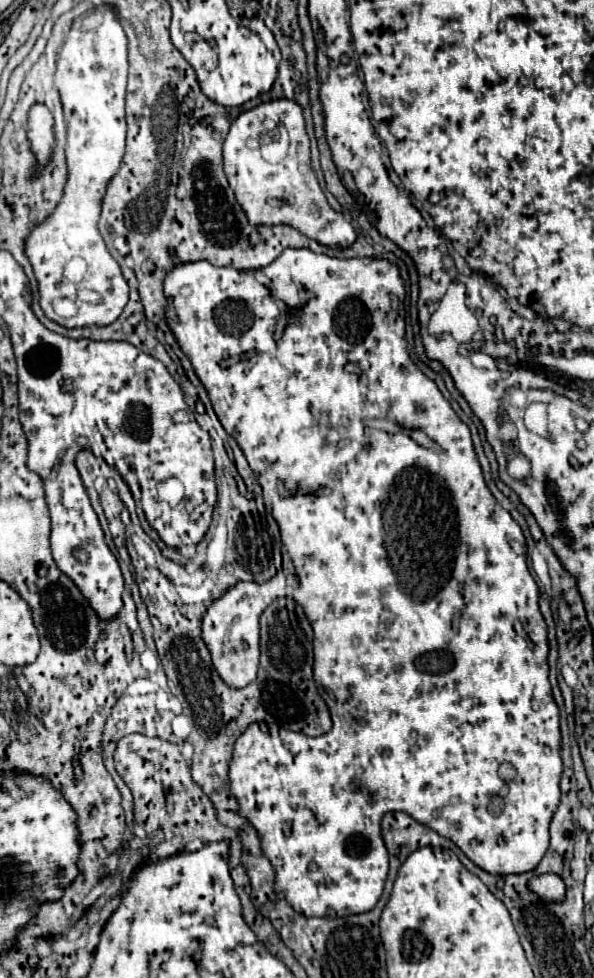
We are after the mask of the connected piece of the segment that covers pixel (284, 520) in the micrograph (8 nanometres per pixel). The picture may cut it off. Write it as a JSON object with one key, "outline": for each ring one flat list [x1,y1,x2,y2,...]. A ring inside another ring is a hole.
{"outline":[[287,248,283,252,283,256,279,256,279,260,275,260,273,264,265,266,265,268,259,268,259,270,235,270,235,268,217,268,205,260,199,260,199,262,191,262,191,264,183,264,183,266,177,266,173,268,167,278,165,278,165,294,173,294,173,308,177,310,177,322,169,322,169,328,171,332,175,334,181,350,185,352,185,356,189,358,189,362,193,364,195,368,195,374,199,376,201,384,205,386,207,394,209,394,209,400,213,404,213,410,219,418,219,422,223,424,223,428,227,430,227,434,231,434,235,438,235,442,239,444,239,448,243,450,257,482,261,484,263,488,263,500,265,500,265,506,269,506,275,522,279,524,279,530,281,530,281,543,282,543,282,569,277,572,277,574,268,582,263,584,255,584,255,582,237,582,235,586,227,588,227,592,213,600,213,604,207,608,205,616,203,616,203,622,201,622,201,628,203,628,203,640,211,652,211,658,213,658,213,666,215,670,219,672,221,680,231,686,231,688,245,688,247,684,251,684,255,678,257,678,257,670,259,670,259,616,263,614,263,610,273,602,274,599,278,597,285,597,290,599,295,599,296,602,299,602,305,610,305,616,309,618,311,626,313,626,313,652,315,652,315,664,313,664,313,676,315,676,315,682,319,684,319,694,321,698,327,702,329,706,329,712,333,716,333,728,327,732,327,734,321,734,317,738,309,738,305,734,297,734,297,732,291,732,279,724,269,725,269,730,263,730,259,722,251,724,237,740,235,740,235,746,233,746,233,758,231,758,231,764,229,764,229,784,231,784,231,792,233,796,237,798,239,802,239,814,243,818,247,818,253,828,259,832,259,838,261,838,261,848,263,848,263,854,269,858,269,862,273,864,275,872,277,872,277,880,275,880,275,890,279,892,285,892,285,898,287,902,291,904,291,908,299,914,305,914,305,916,351,916,351,914,361,914,361,912,369,912,381,892,383,892,383,886,385,886,385,878,387,878,387,870,389,870,389,856,387,856,387,850,385,850,385,844,383,844,383,838,381,838,381,818,385,812,389,810,403,810,407,812,409,816,413,816,415,820,419,820,421,824,433,828,435,832,439,832,441,836,449,838,451,842,455,842,463,854,473,862,477,864,479,868,483,868,485,872,489,874,523,874,523,872,531,872,537,868,537,864,541,862,541,858,545,856,547,848,549,848,549,822,551,822,551,816,555,812,555,808,559,806,559,778,561,778,561,772,563,772,563,762,561,762,561,734,559,734,559,708,553,700,553,694,551,694,551,686,549,686,549,666,547,666,547,652,549,652,549,644,547,644,547,626,545,626,545,620,539,612,539,588,527,568,527,546,525,546,525,536,519,528,519,524,511,518,511,514,501,506,497,504,497,500,493,498,493,494,489,492,485,480,483,480,483,474,481,474,481,466,477,462,477,456,475,456,475,450,473,450,473,442,471,442,471,432,467,428,467,424,463,424,459,420,459,416,453,412,451,404,443,398,443,394,439,392,439,388,435,386,433,380,429,380,409,358,407,354,407,346,405,346,405,308,403,308,403,300,405,300,405,288,403,288,403,282,401,282,401,276,399,276,399,270,397,266,389,264,387,260,375,260,375,258,353,258,353,260,339,260,339,258,329,258,325,254,315,254,311,250,291,250],[419,432,427,438,423,438,423,444,417,442,413,438,413,434],[387,530,395,530,395,538,387,538],[293,570,297,574,298,587,292,587,287,584,287,572],[503,762,509,762,515,766,517,770,517,776,511,780,511,786,499,776,499,766]]}

